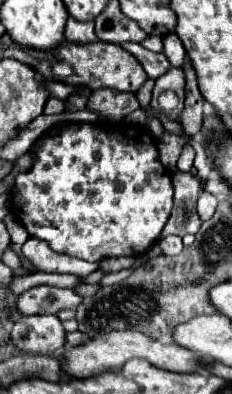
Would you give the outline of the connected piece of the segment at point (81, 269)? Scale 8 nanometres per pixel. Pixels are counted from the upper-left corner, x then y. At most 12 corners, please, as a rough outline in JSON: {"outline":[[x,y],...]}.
{"outline":[[34,237],[22,253],[38,271],[86,277],[98,269]]}

